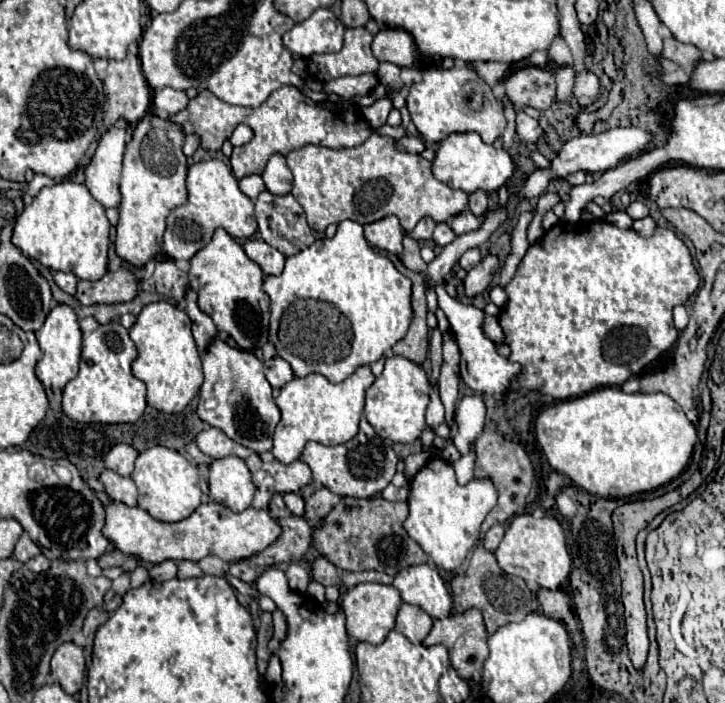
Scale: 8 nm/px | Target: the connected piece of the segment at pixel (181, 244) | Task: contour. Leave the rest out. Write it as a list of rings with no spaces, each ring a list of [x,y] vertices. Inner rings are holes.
[[[221,160],[197,162],[187,174],[189,200],[185,206],[175,208],[167,218],[167,230],[163,238],[163,250],[173,260],[191,260],[205,244],[209,244],[213,232],[223,228],[233,238],[251,238],[257,232],[253,214],[253,200],[239,190],[237,178]]]

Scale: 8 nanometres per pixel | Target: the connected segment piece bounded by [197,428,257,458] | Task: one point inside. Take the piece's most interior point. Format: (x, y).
(213, 442)

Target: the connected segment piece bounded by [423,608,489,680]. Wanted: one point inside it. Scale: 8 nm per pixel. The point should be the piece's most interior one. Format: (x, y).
(464, 635)

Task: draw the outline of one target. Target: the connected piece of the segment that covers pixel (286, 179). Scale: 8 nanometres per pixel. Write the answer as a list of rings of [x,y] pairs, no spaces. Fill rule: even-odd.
[[[273,154],[267,162],[267,168],[263,172],[263,182],[271,194],[289,194],[293,184],[293,174],[289,172],[285,158],[281,154]]]

